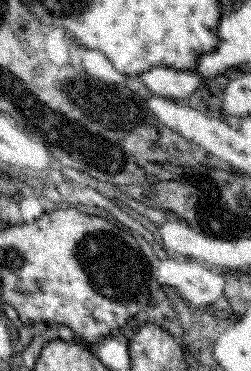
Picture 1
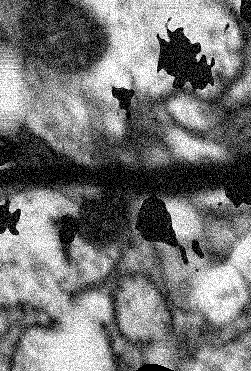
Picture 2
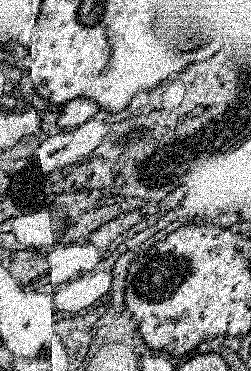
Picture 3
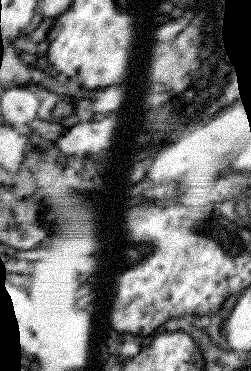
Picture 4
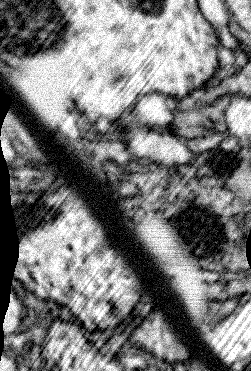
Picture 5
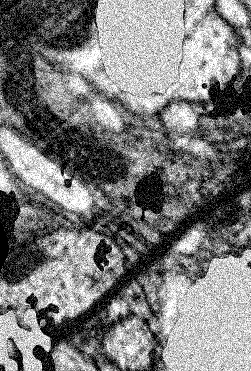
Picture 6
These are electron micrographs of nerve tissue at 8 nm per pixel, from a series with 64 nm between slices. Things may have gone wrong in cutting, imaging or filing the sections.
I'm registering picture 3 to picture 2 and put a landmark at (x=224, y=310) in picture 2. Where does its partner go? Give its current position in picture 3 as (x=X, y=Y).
(x=21, y=340)

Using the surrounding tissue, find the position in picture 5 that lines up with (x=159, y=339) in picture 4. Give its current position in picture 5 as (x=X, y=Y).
(x=75, y=329)

